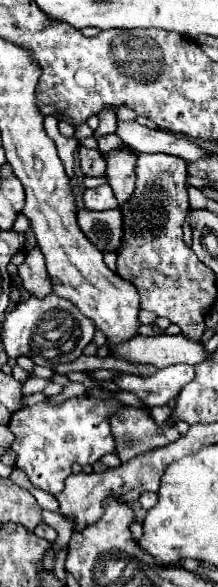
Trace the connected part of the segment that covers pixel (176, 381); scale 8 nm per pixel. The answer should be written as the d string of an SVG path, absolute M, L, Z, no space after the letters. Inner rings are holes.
M174 364L162 370L156 370L152 376L136 376L122 374L114 382L126 390L136 394L146 406L166 406L172 398L178 396L180 388L194 378L194 368L190 364Z

